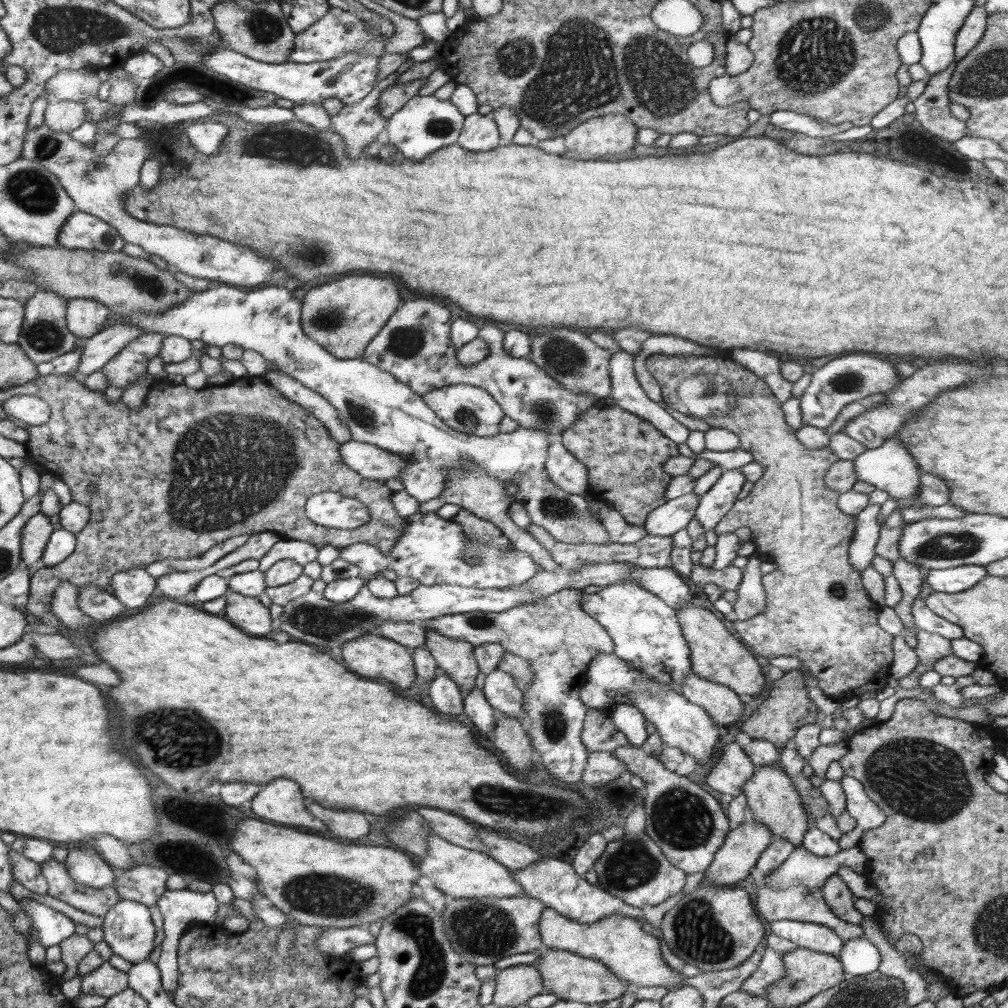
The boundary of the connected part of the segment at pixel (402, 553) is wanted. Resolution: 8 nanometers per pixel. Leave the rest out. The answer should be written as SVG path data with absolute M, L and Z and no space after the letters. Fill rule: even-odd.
M436 512L414 514L405 520L405 531L387 555L368 543L354 543L341 548L339 557L361 568L364 575L378 576L381 570L389 568L394 570L397 578L412 577L426 586L456 584L477 589L507 589L523 585L542 571L527 552L514 546L499 548L495 544L467 538L459 524L440 519ZM466 549L474 549L480 555L475 564L463 559Z

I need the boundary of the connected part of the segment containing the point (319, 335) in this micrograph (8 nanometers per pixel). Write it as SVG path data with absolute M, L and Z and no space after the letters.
M344 276L332 284L304 289L301 327L304 334L340 359L362 358L368 343L380 332L400 306L400 294L390 278Z

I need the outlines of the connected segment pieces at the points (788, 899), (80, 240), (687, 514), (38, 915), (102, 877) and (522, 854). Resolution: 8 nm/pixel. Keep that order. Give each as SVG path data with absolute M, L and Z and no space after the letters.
M757 881L754 885L757 888L755 909L764 916L768 922L775 920L799 920L802 922L814 922L832 928L843 941L861 937L863 928L858 924L850 924L840 920L824 900L820 889L810 890L802 885L796 885L787 889L773 889L766 883Z
M75 210L58 234L60 247L76 250L121 252L126 246L118 231L87 212Z
M688 493L678 498L667 500L662 506L652 510L644 528L648 535L670 537L690 524L699 503L697 494Z
M22 899L18 902L25 906L34 928L38 931L39 943L42 946L59 945L75 933L75 922L59 911L32 899Z
M85 846L69 849L65 868L72 880L97 889L110 886L116 878L111 866L94 849Z
M477 830L477 836L485 848L485 854L494 861L504 865L510 872L516 869L528 868L542 860L540 853L535 852L530 846L514 837L502 837L500 833Z

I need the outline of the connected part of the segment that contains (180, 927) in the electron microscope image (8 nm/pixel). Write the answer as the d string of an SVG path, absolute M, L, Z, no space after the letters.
M188 888L182 890L168 890L156 901L155 905L159 908L159 911L163 916L163 932L165 937L161 942L162 952L159 960L156 962L156 966L161 972L161 981L164 990L173 996L173 992L177 987L177 976L178 976L178 963L177 954L179 947L179 940L182 933L194 920L199 924L215 924L215 916L219 902L216 897L210 892L198 892L190 890Z

